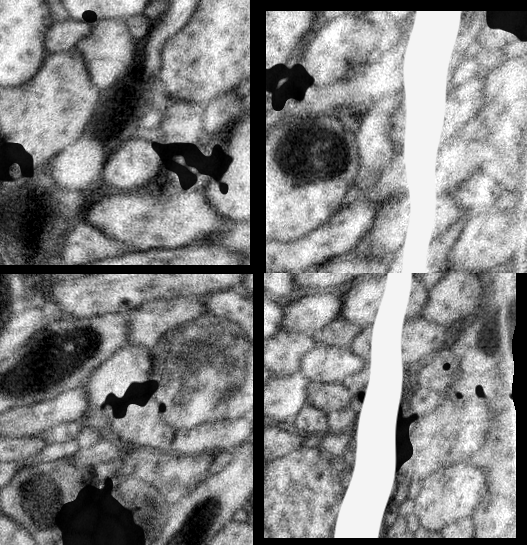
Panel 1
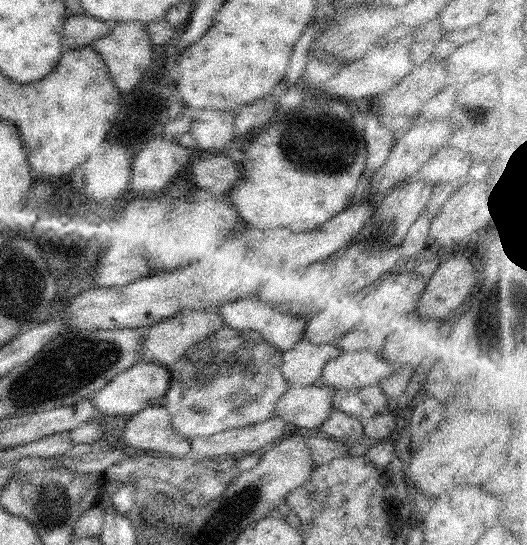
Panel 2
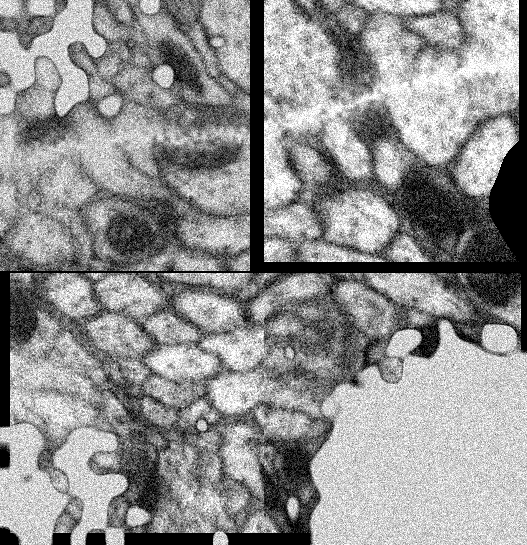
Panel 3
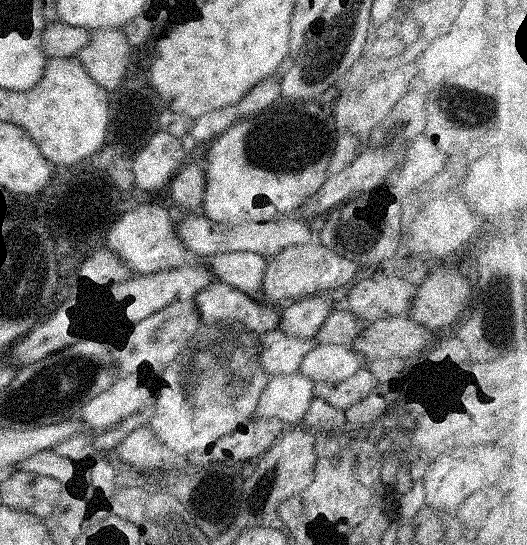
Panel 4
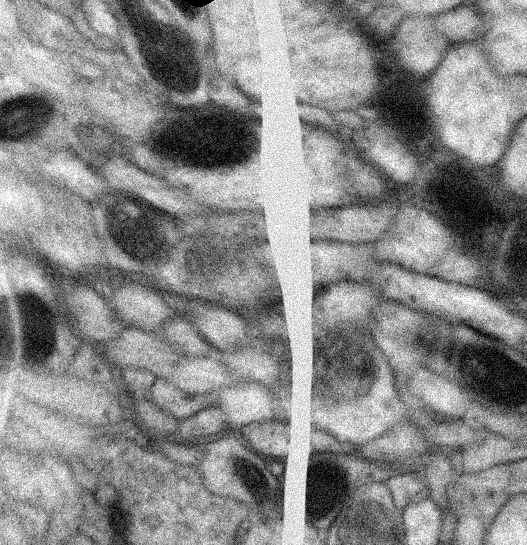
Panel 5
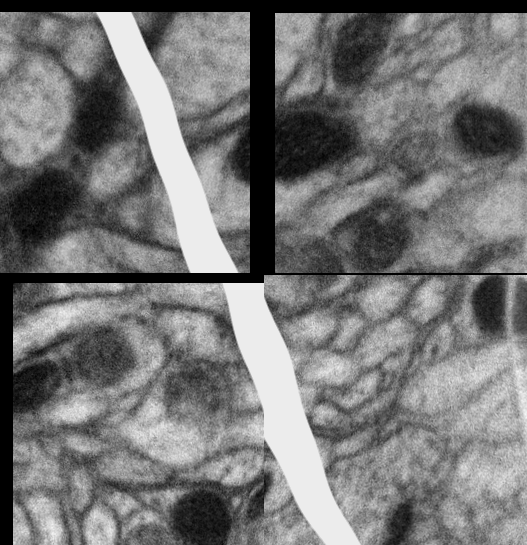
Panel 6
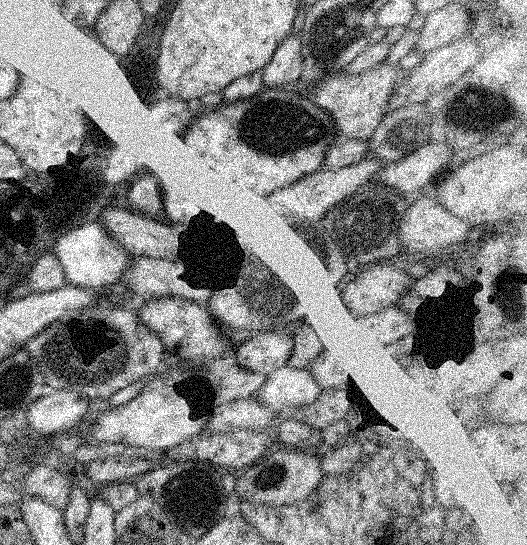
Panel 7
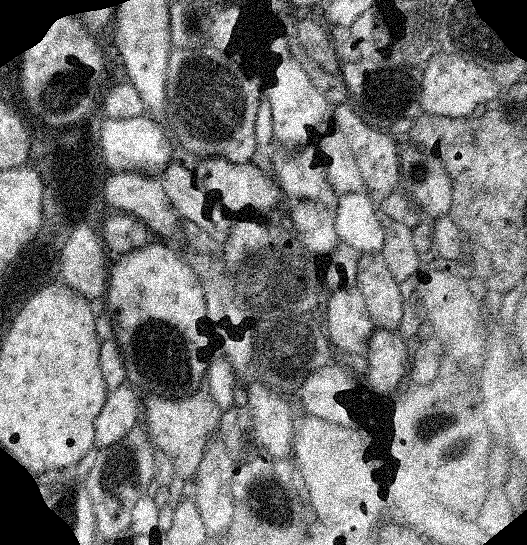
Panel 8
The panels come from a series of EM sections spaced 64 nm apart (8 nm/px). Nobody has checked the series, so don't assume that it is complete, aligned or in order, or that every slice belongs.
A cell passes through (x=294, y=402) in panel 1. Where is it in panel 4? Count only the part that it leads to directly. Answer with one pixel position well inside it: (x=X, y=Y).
(x=291, y=398)

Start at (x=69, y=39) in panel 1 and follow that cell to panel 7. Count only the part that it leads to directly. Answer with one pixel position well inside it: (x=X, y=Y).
(x=79, y=9)

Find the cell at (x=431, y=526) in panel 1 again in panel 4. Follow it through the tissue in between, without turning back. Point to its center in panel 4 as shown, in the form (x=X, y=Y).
(x=455, y=475)

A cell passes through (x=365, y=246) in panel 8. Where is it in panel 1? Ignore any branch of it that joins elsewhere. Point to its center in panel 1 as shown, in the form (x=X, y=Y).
(x=326, y=363)

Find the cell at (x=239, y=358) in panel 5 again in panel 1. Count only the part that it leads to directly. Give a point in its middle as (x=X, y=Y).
(x=282, y=354)

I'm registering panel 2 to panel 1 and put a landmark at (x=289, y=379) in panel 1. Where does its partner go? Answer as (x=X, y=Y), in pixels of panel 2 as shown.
(x=321, y=386)

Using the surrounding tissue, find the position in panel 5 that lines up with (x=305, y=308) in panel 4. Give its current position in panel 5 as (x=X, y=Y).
(x=207, y=312)

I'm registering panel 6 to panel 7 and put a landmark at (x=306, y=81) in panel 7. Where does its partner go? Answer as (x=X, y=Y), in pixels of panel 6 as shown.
(x=328, y=91)

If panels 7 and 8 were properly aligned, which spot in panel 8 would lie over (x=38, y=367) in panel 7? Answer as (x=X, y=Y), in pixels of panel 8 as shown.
(x=198, y=58)

